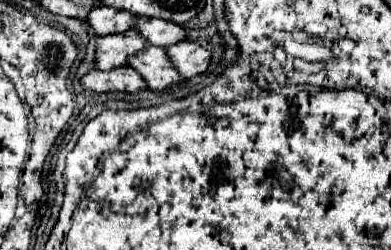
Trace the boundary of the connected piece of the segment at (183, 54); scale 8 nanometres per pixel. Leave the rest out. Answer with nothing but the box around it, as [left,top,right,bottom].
[168,42,212,78]

